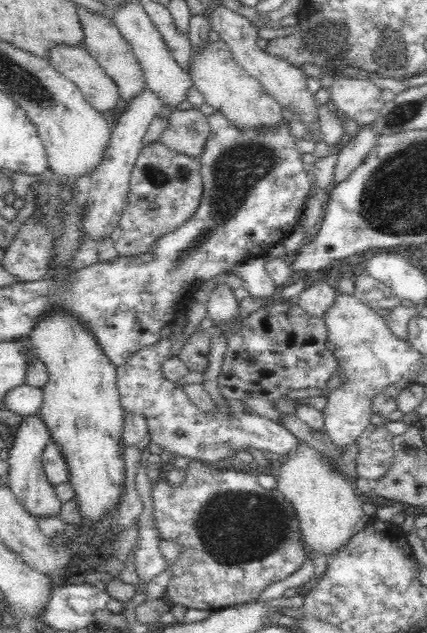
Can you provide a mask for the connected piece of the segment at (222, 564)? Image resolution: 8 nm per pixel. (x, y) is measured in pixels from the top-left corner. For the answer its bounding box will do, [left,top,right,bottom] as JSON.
[150,460,307,611]

